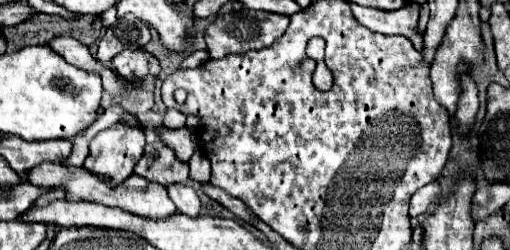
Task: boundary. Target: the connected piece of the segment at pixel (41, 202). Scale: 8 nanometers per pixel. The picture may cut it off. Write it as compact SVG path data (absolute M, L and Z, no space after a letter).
M51 188L49 189L46 194L43 194L40 196L32 206L48 206L49 203L65 198L66 193L57 188Z

